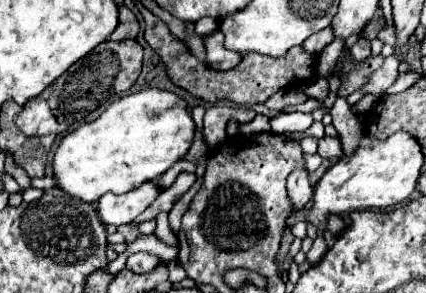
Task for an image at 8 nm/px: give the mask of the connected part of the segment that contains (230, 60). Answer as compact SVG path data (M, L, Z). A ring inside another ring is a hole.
M214 31L212 35L208 35L204 39L204 47L206 47L206 65L210 69L216 69L216 71L226 71L226 69L232 69L240 63L242 55L236 53L236 51L228 51L224 49L224 35L220 31Z

